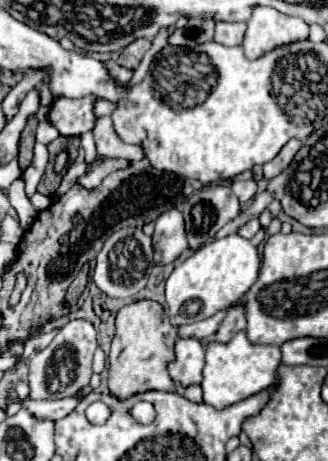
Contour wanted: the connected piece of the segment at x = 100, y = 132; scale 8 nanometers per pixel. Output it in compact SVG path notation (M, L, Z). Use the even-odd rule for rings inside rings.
M100 117L92 133L98 147L98 159L120 157L128 161L140 161L144 157L144 149L140 145L130 145L118 137L118 133L112 127L110 117Z

